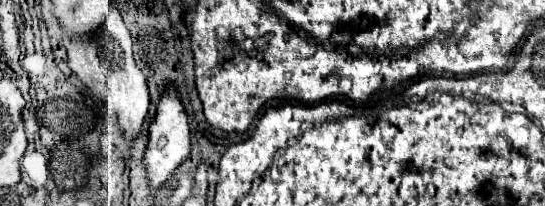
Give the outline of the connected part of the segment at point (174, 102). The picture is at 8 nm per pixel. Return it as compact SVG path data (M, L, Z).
M169 89L161 97L157 115L149 127L149 145L145 151L145 167L147 167L147 177L151 183L151 189L159 189L169 179L169 175L177 169L177 165L189 157L189 151L191 151L191 143L189 143L187 115L185 115L185 109L183 109L181 101L177 99L175 91Z

